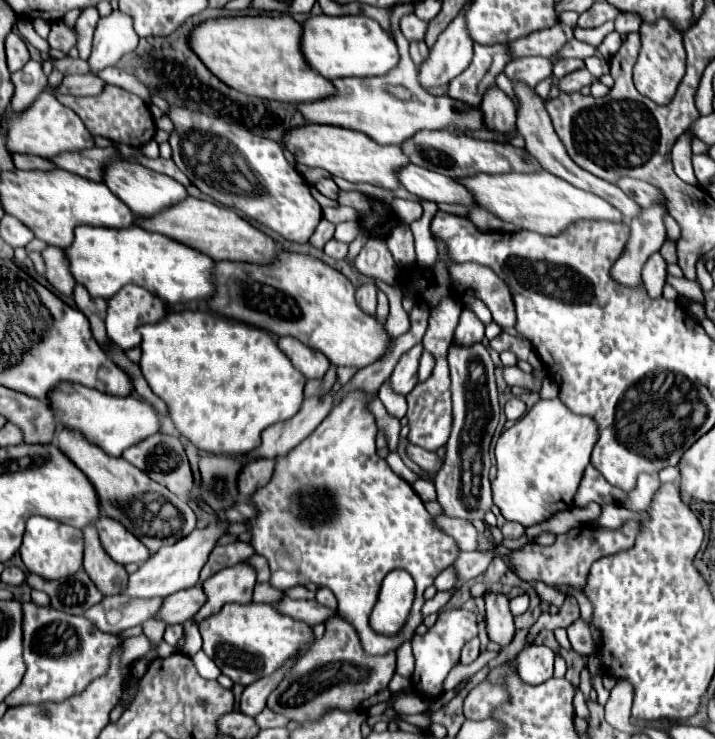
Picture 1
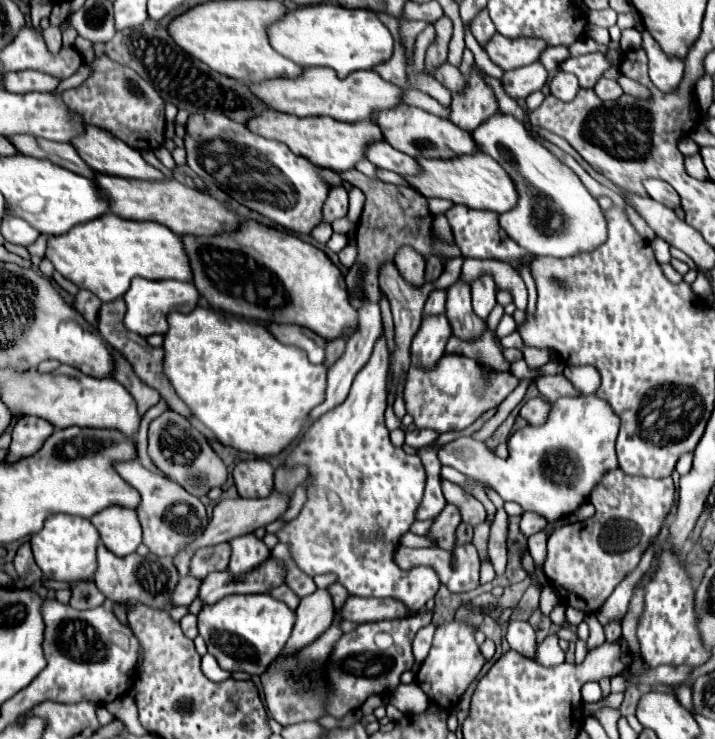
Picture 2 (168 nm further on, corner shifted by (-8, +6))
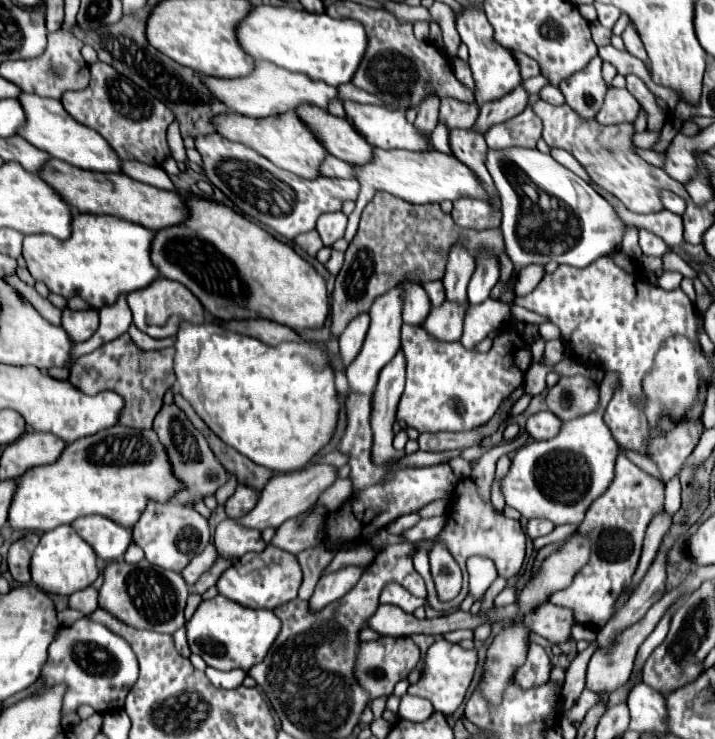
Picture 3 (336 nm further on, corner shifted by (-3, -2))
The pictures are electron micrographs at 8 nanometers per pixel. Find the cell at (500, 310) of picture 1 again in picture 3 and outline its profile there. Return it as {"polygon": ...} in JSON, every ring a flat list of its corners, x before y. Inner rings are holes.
{"polygon":[[531,264,531,266,527,266,527,268,523,268,521,272,519,272,519,276,517,276,517,286,515,286,515,296,517,298,523,298,523,296,527,296,537,284,539,284,539,280,543,278,543,266,535,266,535,264]]}

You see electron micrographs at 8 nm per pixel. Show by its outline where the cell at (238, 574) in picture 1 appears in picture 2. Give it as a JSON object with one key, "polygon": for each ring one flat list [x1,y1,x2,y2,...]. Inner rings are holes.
{"polygon":[[254,534,238,536,236,540,230,540,228,544,232,548,228,572,232,572,232,574,244,574,244,572,260,566,270,556,270,550,266,548,266,544,260,538,256,538]]}

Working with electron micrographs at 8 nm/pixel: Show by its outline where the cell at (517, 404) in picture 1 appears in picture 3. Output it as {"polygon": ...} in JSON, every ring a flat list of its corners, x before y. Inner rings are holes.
{"polygon":[[549,410,547,412,537,412,537,414,527,418,525,432,533,440,547,440,547,438,555,436,555,432,559,432,559,424,561,424,561,420,553,412,549,412]]}

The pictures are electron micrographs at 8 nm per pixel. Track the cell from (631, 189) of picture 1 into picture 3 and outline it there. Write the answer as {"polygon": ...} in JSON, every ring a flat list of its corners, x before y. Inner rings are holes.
{"polygon":[[663,190,663,192,661,192,661,202,663,202,663,208,667,208,667,210,671,210,671,212,675,212,675,214,681,214,683,208,685,208,683,198,675,196,675,194,669,192,669,190]]}

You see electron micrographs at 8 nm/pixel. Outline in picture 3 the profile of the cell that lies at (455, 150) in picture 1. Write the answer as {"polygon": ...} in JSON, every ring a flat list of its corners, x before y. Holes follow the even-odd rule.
{"polygon":[[347,100,347,104,343,104,343,106,345,106,345,112,347,112,347,120,375,148,411,150,411,152,433,150,431,136,421,132,419,128,415,128,415,124,411,124,405,118,405,112,401,112,401,110,389,110,387,106,373,106,373,104,357,104,357,102,351,102,351,100]]}

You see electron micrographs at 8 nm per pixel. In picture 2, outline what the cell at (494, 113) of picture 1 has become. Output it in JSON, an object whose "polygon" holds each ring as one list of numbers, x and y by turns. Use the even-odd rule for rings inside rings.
{"polygon":[[494,114,486,124,476,128,472,136,476,144,480,144,480,152,500,162,516,184,520,196,516,208,500,214,500,226,516,244,534,256,568,258,580,252,592,252,608,238,604,210,598,200,580,178,548,148,536,142,518,120,510,114],[554,214,558,214,558,218,554,218]]}

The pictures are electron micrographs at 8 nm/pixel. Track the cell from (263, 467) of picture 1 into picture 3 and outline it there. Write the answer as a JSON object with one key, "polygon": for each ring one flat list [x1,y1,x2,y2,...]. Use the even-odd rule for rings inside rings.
{"polygon":[[239,484,235,494,225,504,227,516,229,518,239,518,239,516,247,514,257,504,257,500,259,500,259,494,253,488,249,488,245,484]]}

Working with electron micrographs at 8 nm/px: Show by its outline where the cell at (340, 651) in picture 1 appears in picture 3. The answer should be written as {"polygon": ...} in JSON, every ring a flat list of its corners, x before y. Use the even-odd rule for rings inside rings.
{"polygon":[[381,636,375,642,361,642,359,644,353,676,355,676,357,684,369,694,369,700,375,700,375,698,391,696,393,694,393,686,399,680,407,678,407,674,415,668,417,662,419,662,419,648,417,648,417,644,411,638]]}

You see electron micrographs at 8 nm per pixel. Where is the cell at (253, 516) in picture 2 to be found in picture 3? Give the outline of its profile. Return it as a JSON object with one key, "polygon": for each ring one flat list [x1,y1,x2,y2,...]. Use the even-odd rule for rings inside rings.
{"polygon":[[309,464,307,468,299,470,299,472,291,472,291,474,277,474,273,476,261,496,259,496,259,502,257,506,247,512,245,516,237,518,235,522,245,526,245,528,253,528,253,530,265,530,265,528,279,528,285,520,289,518,295,518,299,516,301,512,309,510,315,500,319,498,319,494,329,488,331,484,335,482,335,468,333,466,319,466,319,464]]}

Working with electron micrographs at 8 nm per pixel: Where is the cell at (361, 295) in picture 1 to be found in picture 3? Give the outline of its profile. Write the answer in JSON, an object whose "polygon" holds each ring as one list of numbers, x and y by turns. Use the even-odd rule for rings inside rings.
{"polygon":[[369,314,355,316,355,320,351,320,351,324,345,328,343,336,339,338,339,360,343,368,347,368,361,352,367,328,369,328]]}

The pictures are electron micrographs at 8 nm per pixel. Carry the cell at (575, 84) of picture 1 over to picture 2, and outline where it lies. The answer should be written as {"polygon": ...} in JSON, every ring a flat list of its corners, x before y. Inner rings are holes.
{"polygon":[[558,72,558,74,550,80,550,92,552,92,556,98,564,100,564,102,574,100,574,96,576,96,578,90,580,90,580,86,578,86,578,82,576,82,576,76,572,76,572,74]]}

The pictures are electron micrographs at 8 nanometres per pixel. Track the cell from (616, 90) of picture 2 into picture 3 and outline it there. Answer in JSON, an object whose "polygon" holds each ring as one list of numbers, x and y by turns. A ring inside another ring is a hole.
{"polygon":[[609,88,601,110,597,112,599,124,619,124,633,122,639,112,639,102,625,88]]}

